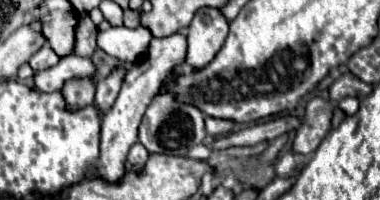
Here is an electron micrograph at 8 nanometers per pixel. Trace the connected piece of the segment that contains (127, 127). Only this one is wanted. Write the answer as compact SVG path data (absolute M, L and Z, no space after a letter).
M176 31L166 37L152 37L146 55L132 65L132 69L126 75L126 81L120 89L120 95L116 103L104 113L102 117L102 135L100 135L100 159L94 165L96 177L108 181L108 183L118 183L124 173L126 173L126 155L130 147L138 141L138 125L142 121L142 115L146 107L152 103L154 95L158 93L160 85L164 79L170 75L170 71L176 65L186 63L186 35Z

